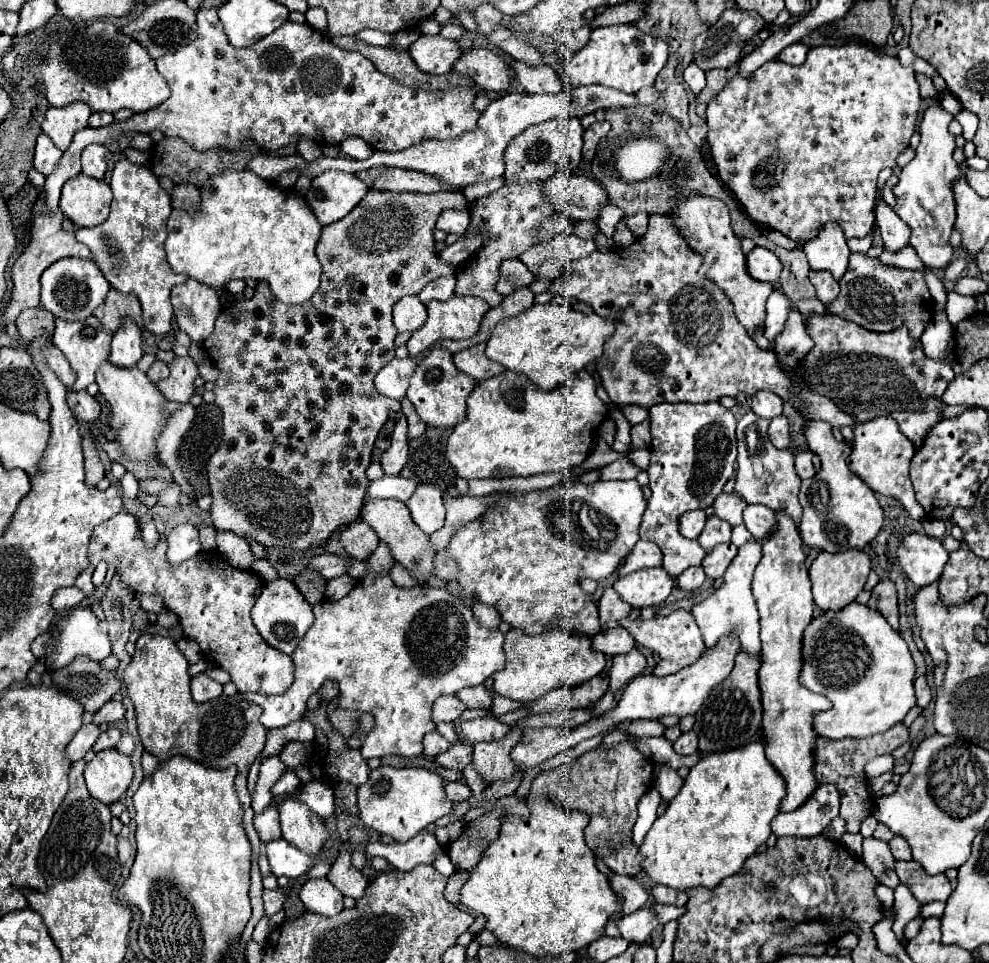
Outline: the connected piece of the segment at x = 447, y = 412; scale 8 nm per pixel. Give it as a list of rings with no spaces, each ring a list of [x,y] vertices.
[[[434,348],[422,364],[416,366],[412,378],[410,378],[410,388],[406,398],[414,404],[418,416],[426,422],[426,426],[434,428],[450,428],[456,422],[462,422],[466,418],[466,398],[474,388],[474,380],[460,372],[454,362],[452,354],[446,348]]]

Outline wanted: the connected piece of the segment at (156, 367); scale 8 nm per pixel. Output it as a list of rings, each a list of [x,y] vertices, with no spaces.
[[[156,360],[156,362],[152,364],[150,372],[148,372],[148,378],[150,378],[152,382],[160,382],[160,380],[164,380],[164,378],[168,378],[168,376],[170,376],[168,364],[164,364],[164,362],[160,362],[160,360]]]

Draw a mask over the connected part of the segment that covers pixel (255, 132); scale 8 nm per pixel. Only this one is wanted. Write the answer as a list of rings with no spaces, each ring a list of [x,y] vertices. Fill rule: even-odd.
[[[216,8],[198,10],[196,24],[198,34],[194,42],[156,60],[156,68],[162,72],[170,86],[170,98],[164,100],[164,104],[152,108],[150,112],[132,114],[132,118],[124,122],[112,122],[104,128],[82,128],[74,134],[74,140],[64,152],[56,172],[46,178],[46,206],[50,212],[58,212],[58,200],[64,182],[80,174],[82,150],[92,142],[104,144],[108,138],[116,138],[126,132],[148,134],[152,130],[160,130],[164,136],[182,138],[200,152],[218,146],[236,148],[240,140],[256,140],[256,144],[260,144],[264,150],[278,150],[282,146],[288,146],[290,142],[298,142],[302,136],[314,142],[322,140],[322,146],[336,146],[350,136],[360,136],[374,150],[396,152],[418,144],[418,140],[454,138],[460,132],[476,128],[478,124],[480,112],[472,106],[476,92],[468,88],[450,88],[444,92],[424,92],[408,88],[376,70],[376,66],[360,52],[348,52],[334,46],[326,34],[320,36],[320,32],[306,22],[298,24],[288,20],[276,32],[260,38],[254,46],[248,48],[234,48],[232,44],[228,44],[224,28],[220,28]]]

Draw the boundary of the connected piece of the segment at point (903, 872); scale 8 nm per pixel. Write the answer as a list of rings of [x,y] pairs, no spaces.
[[[894,862],[894,872],[898,874],[902,884],[908,884],[912,894],[916,896],[918,902],[928,904],[934,900],[948,900],[952,894],[952,886],[948,882],[948,878],[944,874],[936,874],[936,876],[928,876],[924,872],[924,868],[920,868],[920,864],[916,862]]]

